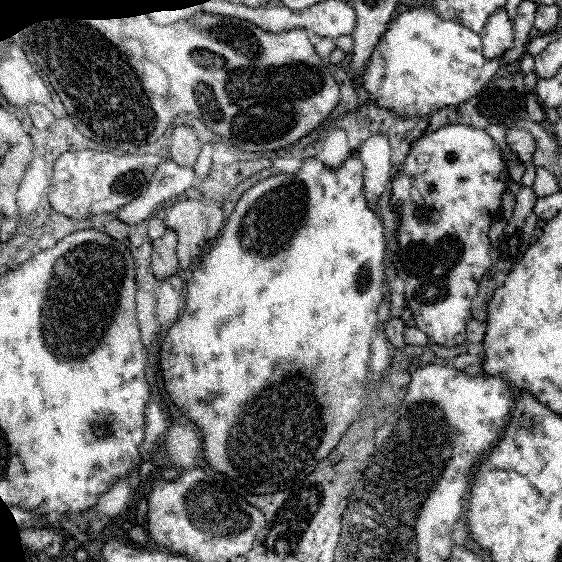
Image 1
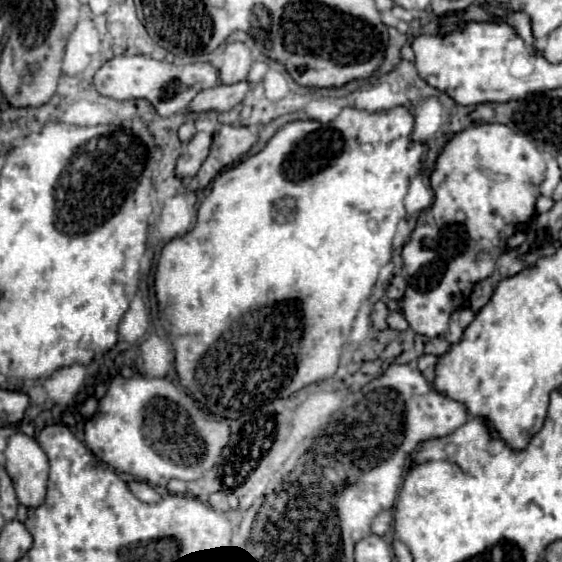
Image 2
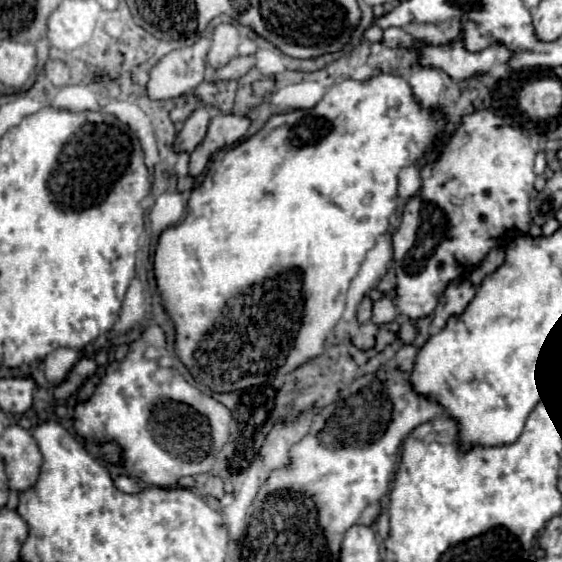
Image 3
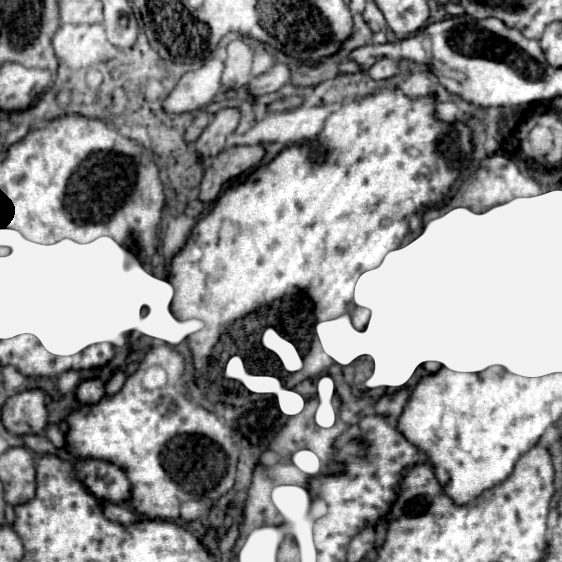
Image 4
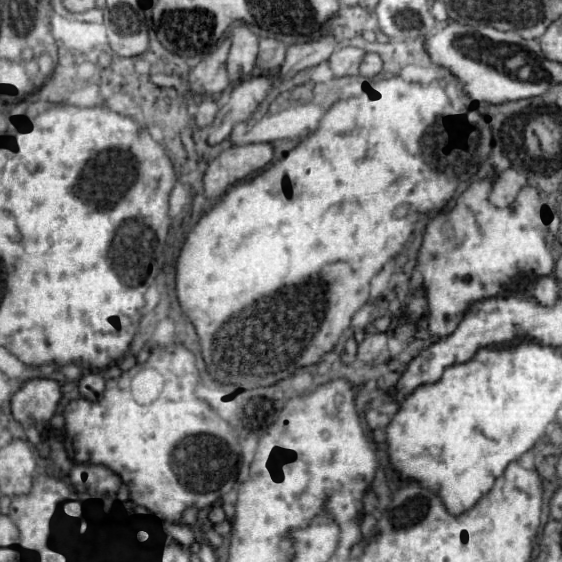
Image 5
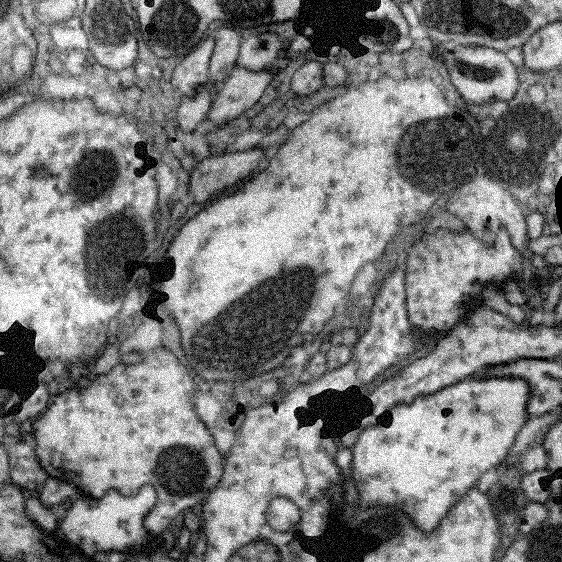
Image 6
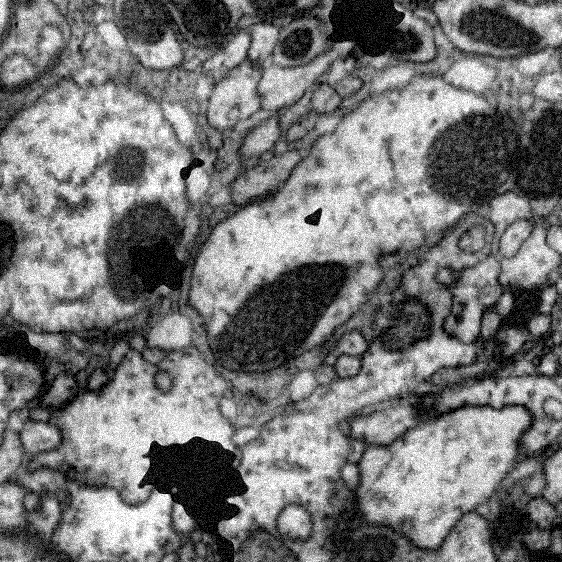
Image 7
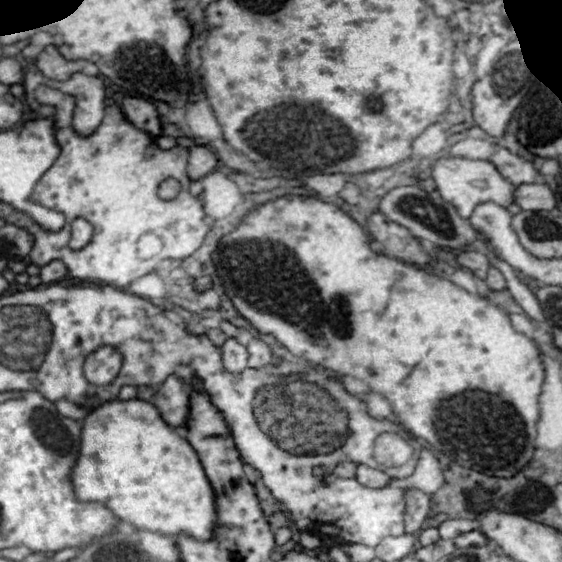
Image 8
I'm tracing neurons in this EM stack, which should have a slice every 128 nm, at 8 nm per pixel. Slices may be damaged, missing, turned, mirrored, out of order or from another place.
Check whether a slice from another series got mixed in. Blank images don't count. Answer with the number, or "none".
none

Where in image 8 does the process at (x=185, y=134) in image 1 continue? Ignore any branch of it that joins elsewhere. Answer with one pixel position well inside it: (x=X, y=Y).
(x=539, y=197)

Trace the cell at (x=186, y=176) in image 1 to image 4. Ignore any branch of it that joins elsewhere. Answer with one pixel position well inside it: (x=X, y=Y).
(x=277, y=77)

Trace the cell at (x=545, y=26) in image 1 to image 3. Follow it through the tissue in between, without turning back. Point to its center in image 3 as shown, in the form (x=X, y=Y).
(x=487, y=16)

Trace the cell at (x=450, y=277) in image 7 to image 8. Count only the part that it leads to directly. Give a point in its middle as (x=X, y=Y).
(x=375, y=479)

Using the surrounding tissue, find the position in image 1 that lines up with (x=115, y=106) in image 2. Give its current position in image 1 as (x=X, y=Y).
(x=81, y=211)

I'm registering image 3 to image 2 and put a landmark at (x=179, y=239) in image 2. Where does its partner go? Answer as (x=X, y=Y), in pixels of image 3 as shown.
(x=168, y=231)

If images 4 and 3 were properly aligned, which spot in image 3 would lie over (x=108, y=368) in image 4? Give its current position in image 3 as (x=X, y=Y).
(x=106, y=340)

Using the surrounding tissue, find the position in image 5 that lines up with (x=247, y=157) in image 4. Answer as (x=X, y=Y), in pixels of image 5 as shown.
(x=247, y=157)

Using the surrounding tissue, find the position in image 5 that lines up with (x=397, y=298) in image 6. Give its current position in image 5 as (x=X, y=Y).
(x=421, y=287)

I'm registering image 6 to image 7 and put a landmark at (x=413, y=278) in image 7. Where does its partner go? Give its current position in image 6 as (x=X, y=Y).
(x=392, y=266)

